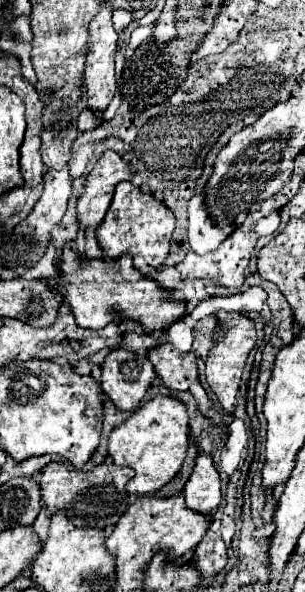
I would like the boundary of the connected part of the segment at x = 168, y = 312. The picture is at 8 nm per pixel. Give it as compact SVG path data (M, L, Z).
M63 249L63 265L57 281L49 281L49 287L59 291L73 309L75 321L85 329L101 329L117 319L135 319L145 331L167 329L185 311L185 303L173 301L165 289L161 289L151 277L141 275L133 267L133 259L123 255L117 261L81 261L71 249Z

